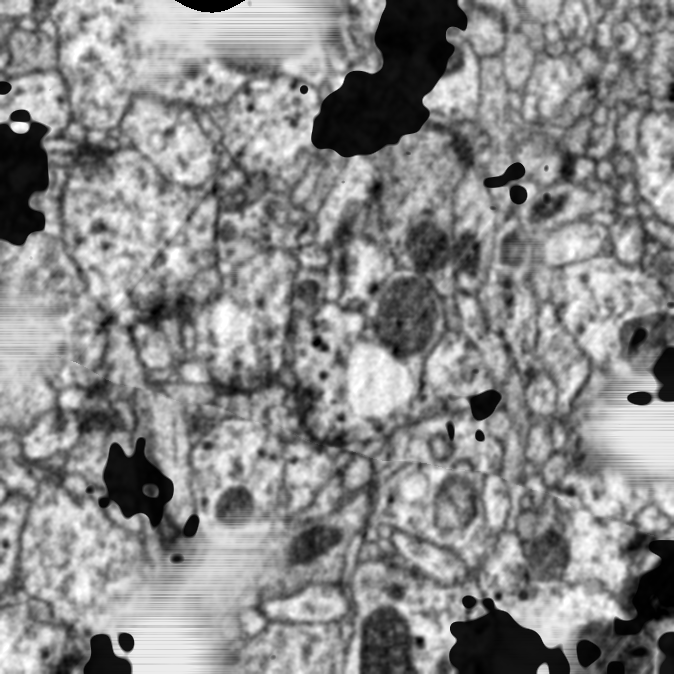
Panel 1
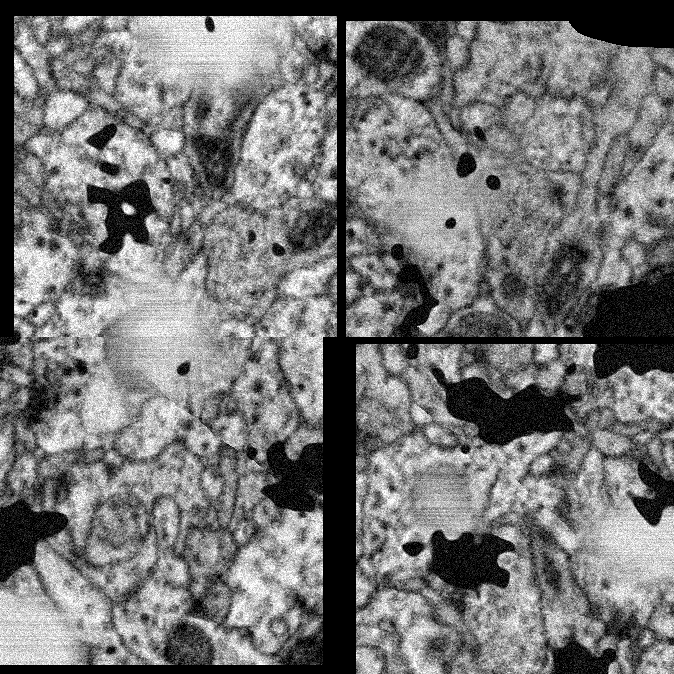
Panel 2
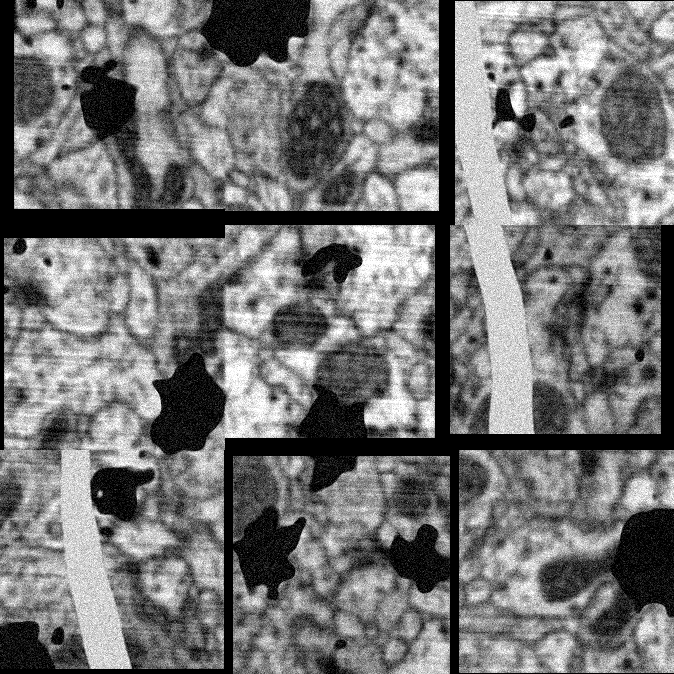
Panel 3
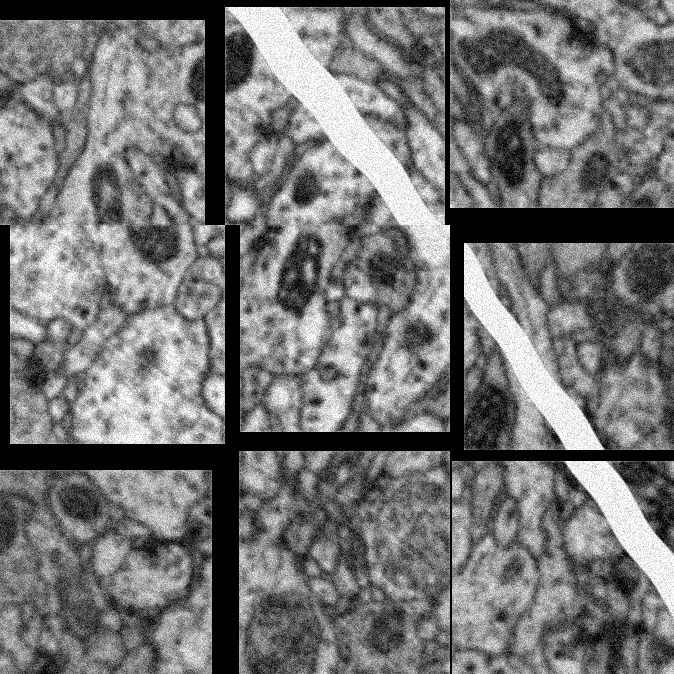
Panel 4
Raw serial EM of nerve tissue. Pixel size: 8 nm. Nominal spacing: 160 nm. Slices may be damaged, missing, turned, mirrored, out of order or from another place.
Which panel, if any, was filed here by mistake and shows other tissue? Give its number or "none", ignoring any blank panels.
none

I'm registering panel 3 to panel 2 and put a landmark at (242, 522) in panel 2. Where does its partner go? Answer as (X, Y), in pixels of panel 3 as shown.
(379, 652)

